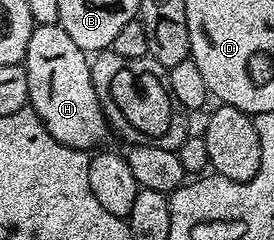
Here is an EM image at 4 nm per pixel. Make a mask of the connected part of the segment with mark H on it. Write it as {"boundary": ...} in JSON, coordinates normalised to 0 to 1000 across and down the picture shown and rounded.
{"boundary":[[[146,100],[106,158],[91,279],[106,325],[106,446],[142,479],[164,542],[255,617],[358,621],[391,567],[398,492],[354,408],[321,221],[303,217],[212,100]]]}

